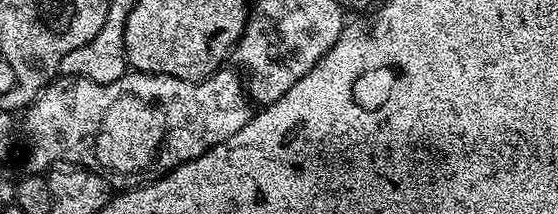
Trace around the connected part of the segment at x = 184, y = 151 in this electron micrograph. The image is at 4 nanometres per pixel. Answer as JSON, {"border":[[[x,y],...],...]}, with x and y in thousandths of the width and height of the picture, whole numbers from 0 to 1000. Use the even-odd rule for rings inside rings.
{"border":[[[407,322],[387,327],[364,379],[364,421],[349,421],[349,383],[339,402],[321,402],[321,383],[292,383],[290,336],[271,350],[271,383],[263,383],[263,439],[278,439],[278,458],[299,495],[299,589],[306,589],[306,626],[299,626],[299,701],[292,701],[292,776],[306,780],[306,738],[332,738],[341,757],[410,654],[410,636],[432,617],[432,598],[450,565],[453,481],[439,416],[437,369],[419,322]],[[314,421],[321,421],[321,458],[306,458]]]}

